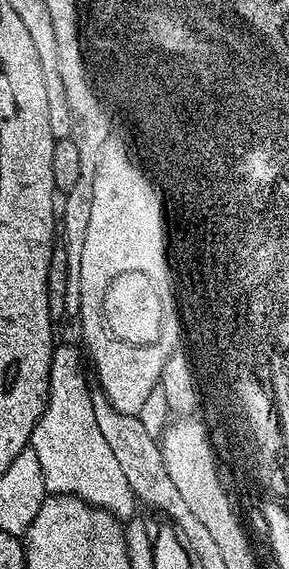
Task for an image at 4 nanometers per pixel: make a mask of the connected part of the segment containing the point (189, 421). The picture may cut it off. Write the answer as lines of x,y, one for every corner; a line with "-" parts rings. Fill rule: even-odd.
196,417
177,418
175,421
169,422
159,444
162,461
166,465
166,473
170,473
170,479
177,486
178,493
182,493
182,501
186,501
186,505
190,505
190,509
197,515
198,521
202,521
202,525
206,525
210,538
218,544
215,539
218,539
218,533
222,531
222,521
228,517
233,519
238,511
228,500
231,498
221,482
221,472
216,471
218,460
212,450
207,427

